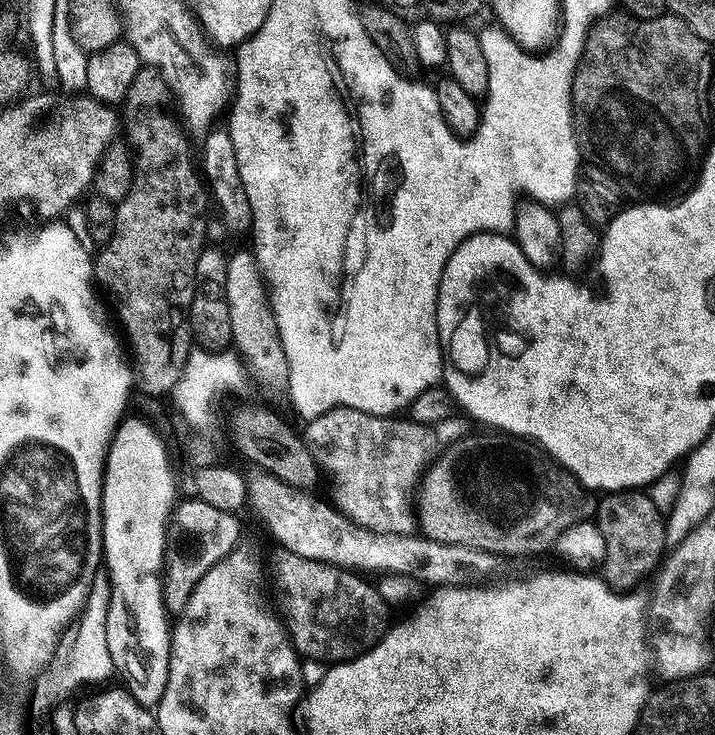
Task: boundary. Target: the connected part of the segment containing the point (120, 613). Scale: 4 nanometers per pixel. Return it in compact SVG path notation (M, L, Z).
M117 576L117 583L112 586L116 590L116 596L109 594L109 606L112 607L112 612L106 610L106 641L108 646L112 644L110 658L116 656L114 667L120 664L120 667L115 669L115 675L120 678L119 683L129 694L145 706L159 704L166 690L166 678L170 670L172 630L168 611L165 609L160 612L161 606L164 605L164 581L156 584L159 579L149 576Z

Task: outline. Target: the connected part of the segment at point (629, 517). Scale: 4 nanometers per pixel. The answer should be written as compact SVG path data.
M647 491L610 492L599 497L594 522L606 542L602 579L609 588L618 592L639 589L639 584L657 571L666 552L665 519L665 513L655 508Z

